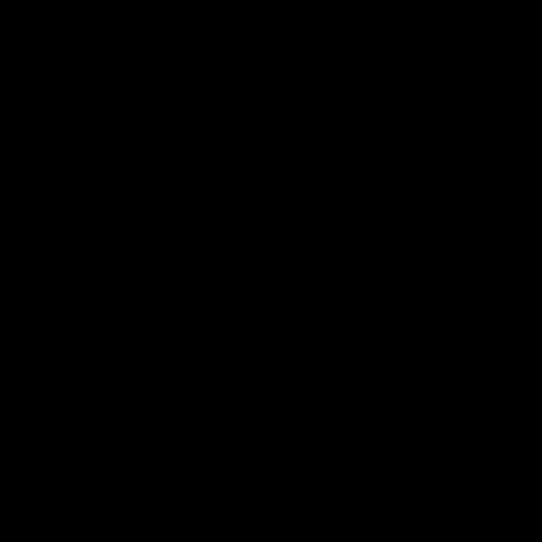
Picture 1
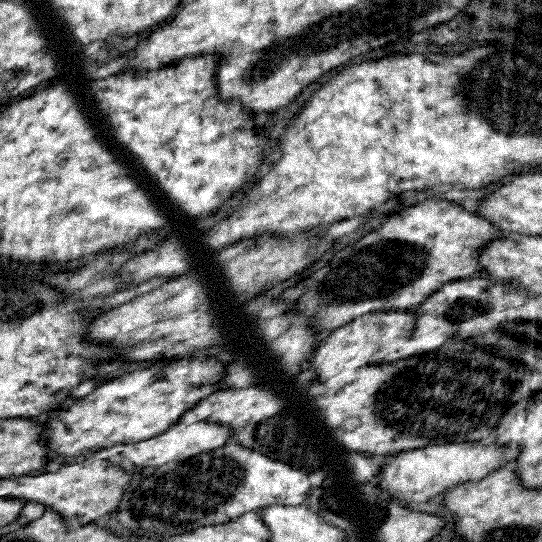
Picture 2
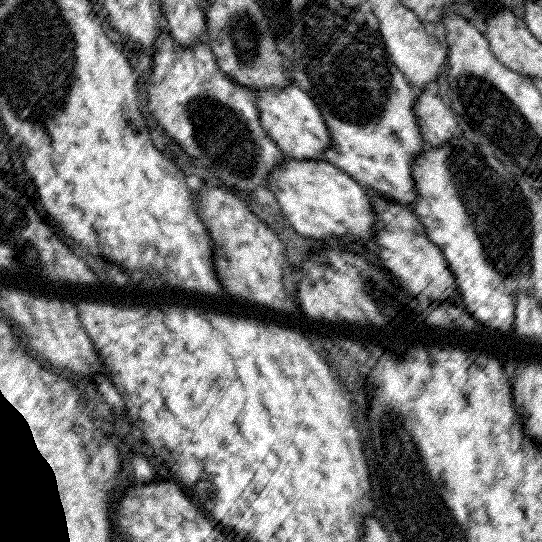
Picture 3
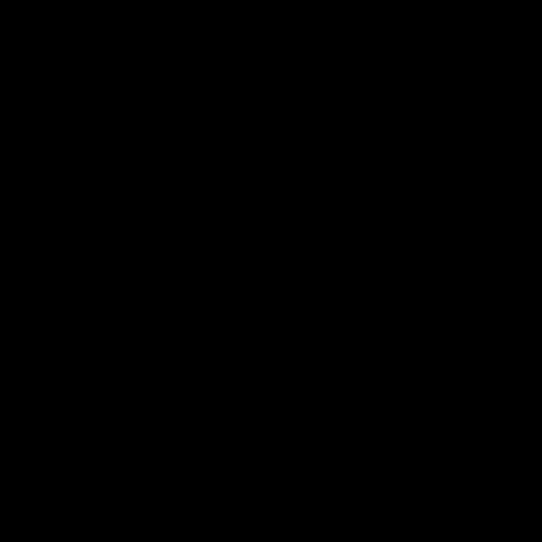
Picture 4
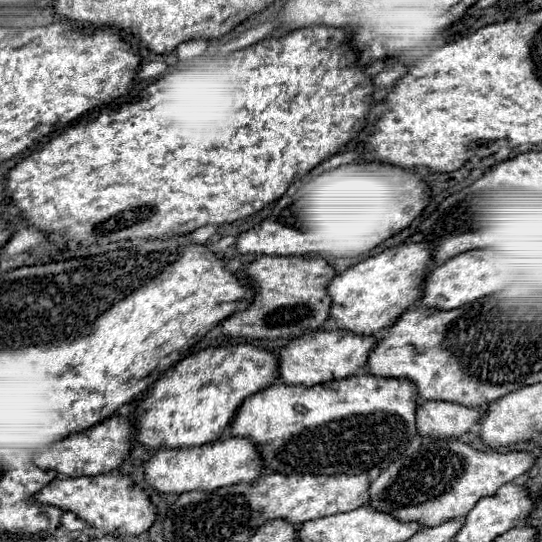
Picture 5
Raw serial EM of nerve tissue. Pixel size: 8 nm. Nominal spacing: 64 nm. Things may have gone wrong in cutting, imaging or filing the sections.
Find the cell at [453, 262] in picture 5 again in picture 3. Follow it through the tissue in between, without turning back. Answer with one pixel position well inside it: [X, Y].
[291, 117]

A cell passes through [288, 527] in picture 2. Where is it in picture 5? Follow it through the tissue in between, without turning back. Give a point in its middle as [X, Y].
[363, 530]

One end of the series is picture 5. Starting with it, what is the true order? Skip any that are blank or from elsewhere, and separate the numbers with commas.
5, 3, 2

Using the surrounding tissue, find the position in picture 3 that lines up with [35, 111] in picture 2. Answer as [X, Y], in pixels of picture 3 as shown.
[253, 528]

